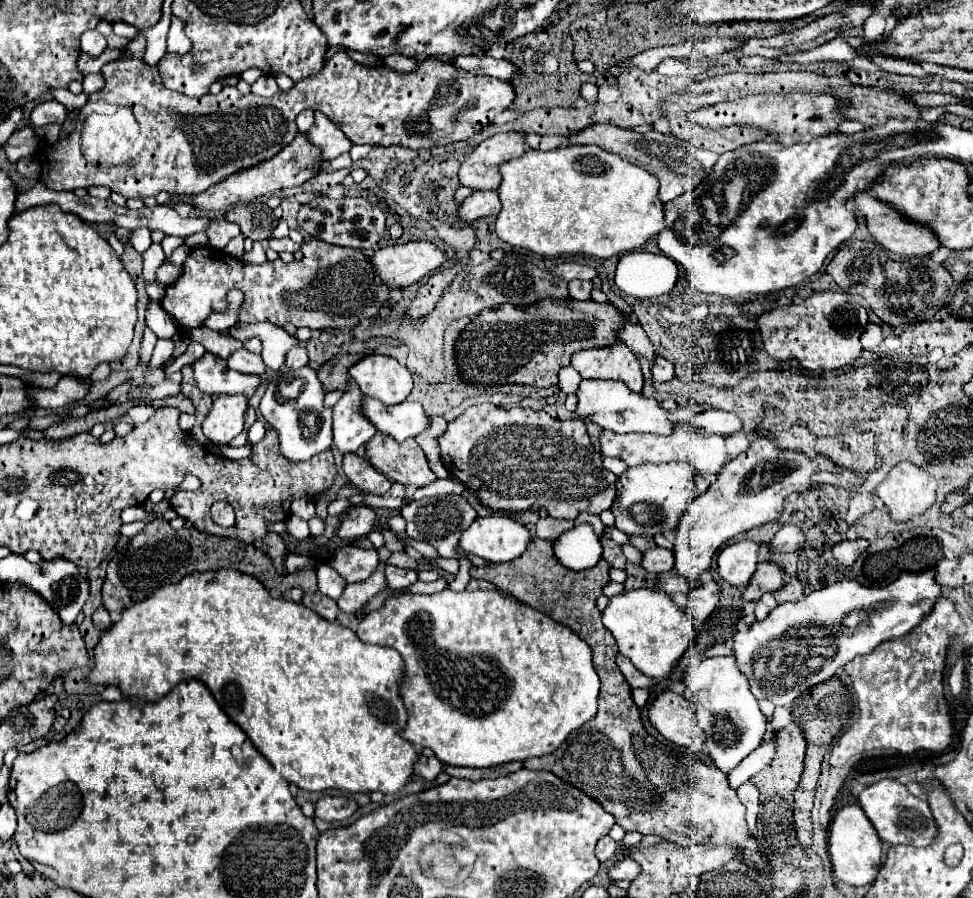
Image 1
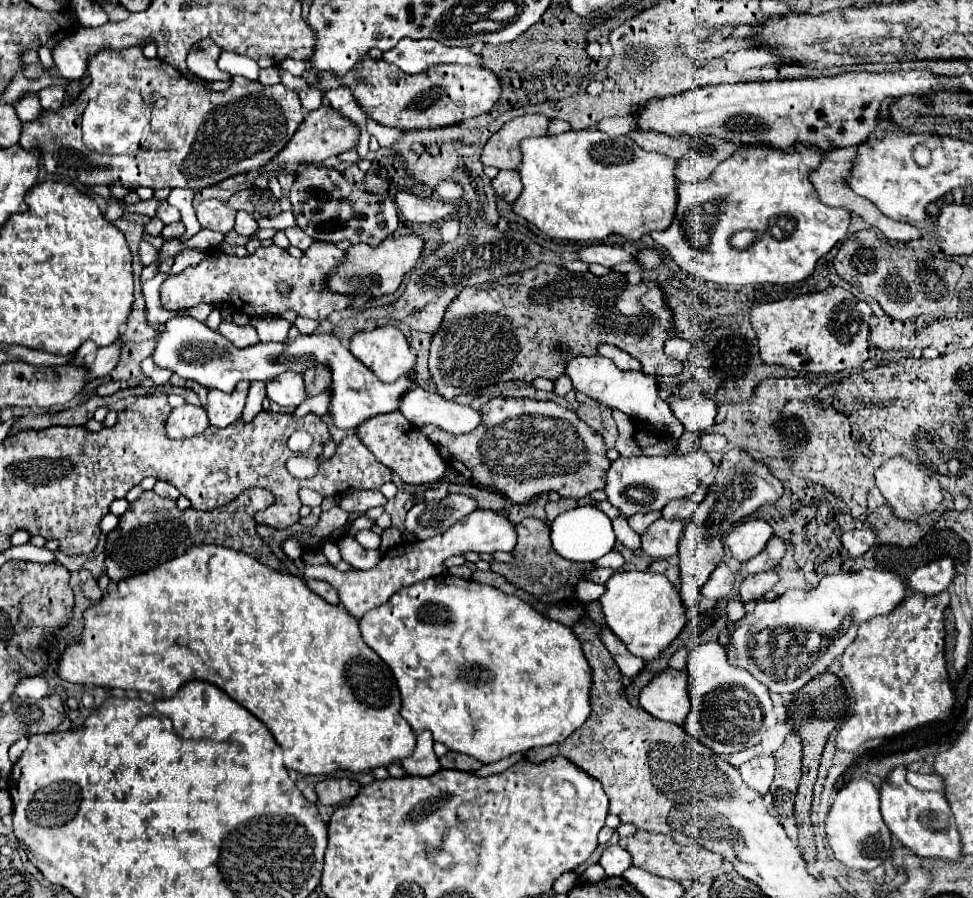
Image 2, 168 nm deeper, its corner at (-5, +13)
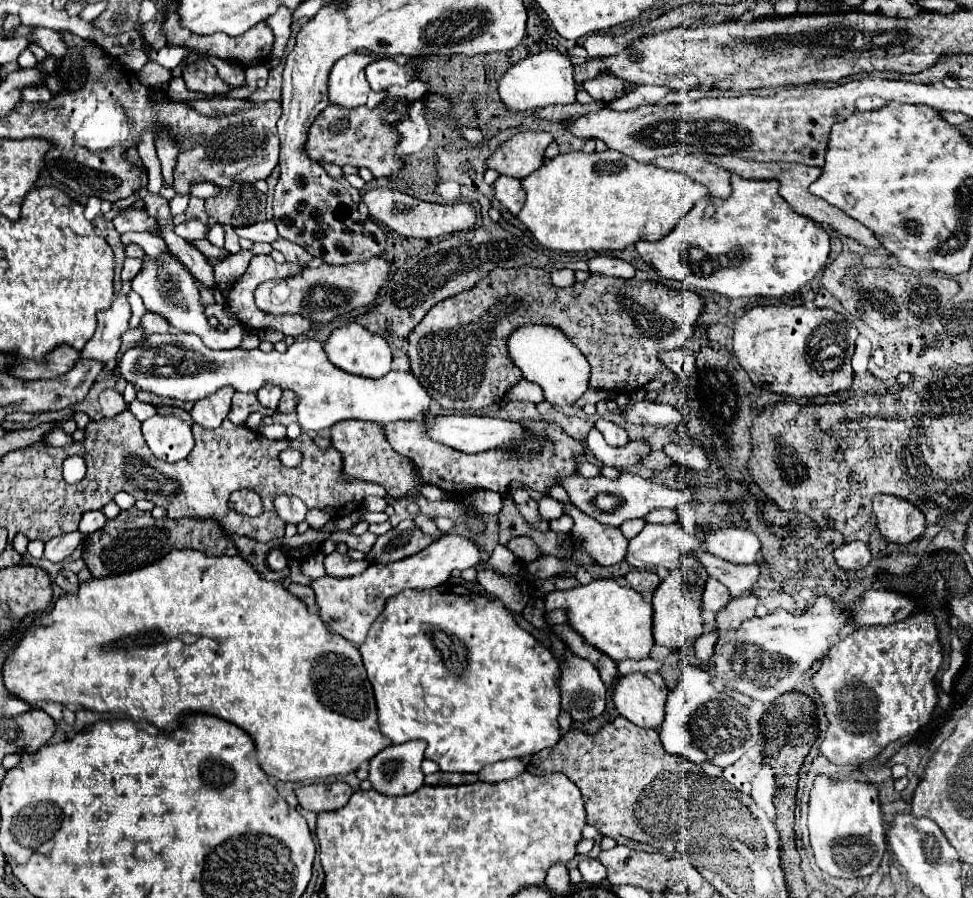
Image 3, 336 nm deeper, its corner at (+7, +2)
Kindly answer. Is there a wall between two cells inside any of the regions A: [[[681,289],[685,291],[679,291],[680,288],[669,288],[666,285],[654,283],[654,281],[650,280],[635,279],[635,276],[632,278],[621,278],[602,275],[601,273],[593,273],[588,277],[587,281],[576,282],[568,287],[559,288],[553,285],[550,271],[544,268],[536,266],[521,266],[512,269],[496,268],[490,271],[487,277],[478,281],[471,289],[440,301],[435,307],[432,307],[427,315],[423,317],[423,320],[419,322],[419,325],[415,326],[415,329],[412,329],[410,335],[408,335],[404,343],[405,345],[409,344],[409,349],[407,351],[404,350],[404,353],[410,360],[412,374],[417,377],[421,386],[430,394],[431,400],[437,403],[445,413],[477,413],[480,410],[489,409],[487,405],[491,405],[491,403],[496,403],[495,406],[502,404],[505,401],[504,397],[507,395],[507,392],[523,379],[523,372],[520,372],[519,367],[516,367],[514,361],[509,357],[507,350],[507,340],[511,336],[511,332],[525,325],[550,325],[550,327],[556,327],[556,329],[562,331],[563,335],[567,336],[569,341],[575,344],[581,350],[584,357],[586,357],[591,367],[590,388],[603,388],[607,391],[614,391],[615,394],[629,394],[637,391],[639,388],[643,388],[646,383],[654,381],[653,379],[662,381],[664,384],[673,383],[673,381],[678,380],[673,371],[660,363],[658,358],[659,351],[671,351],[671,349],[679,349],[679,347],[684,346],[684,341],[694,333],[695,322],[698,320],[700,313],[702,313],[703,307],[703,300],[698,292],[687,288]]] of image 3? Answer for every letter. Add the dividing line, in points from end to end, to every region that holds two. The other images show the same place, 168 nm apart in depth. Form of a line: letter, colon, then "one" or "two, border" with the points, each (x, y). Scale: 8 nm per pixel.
A: one

